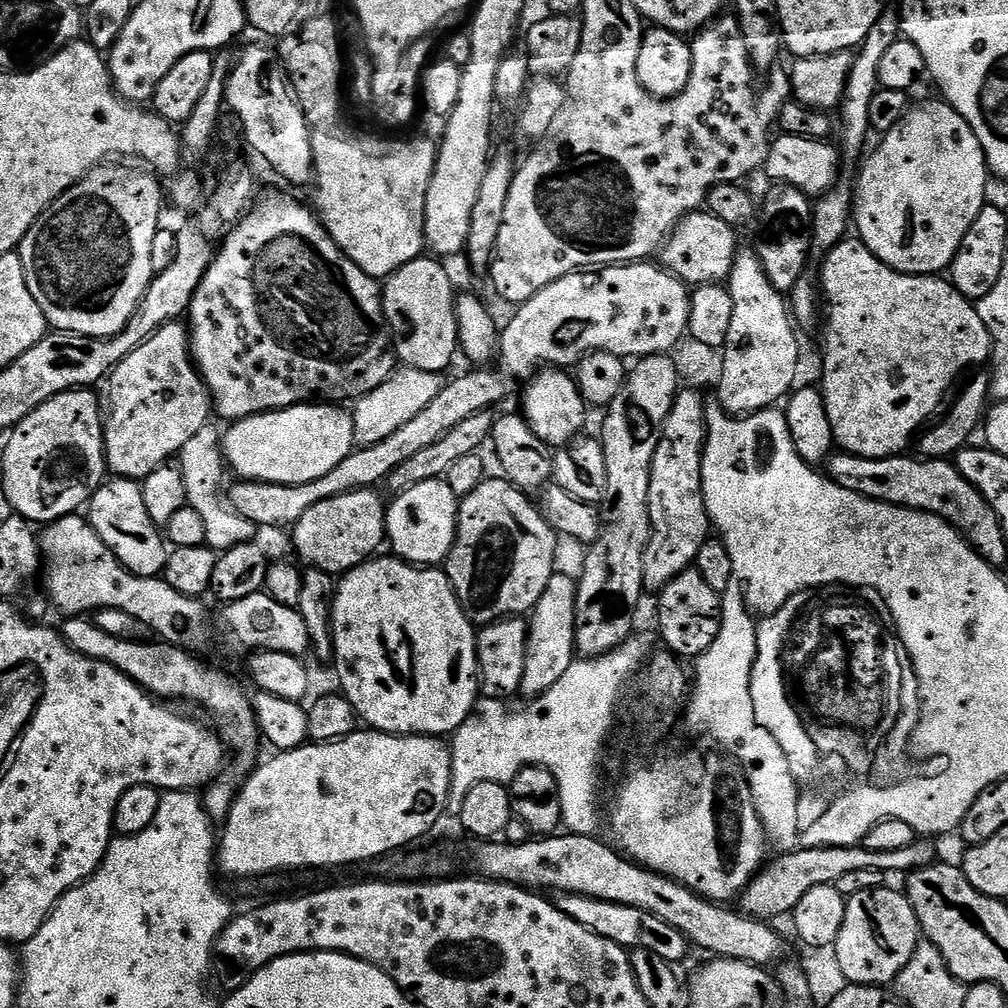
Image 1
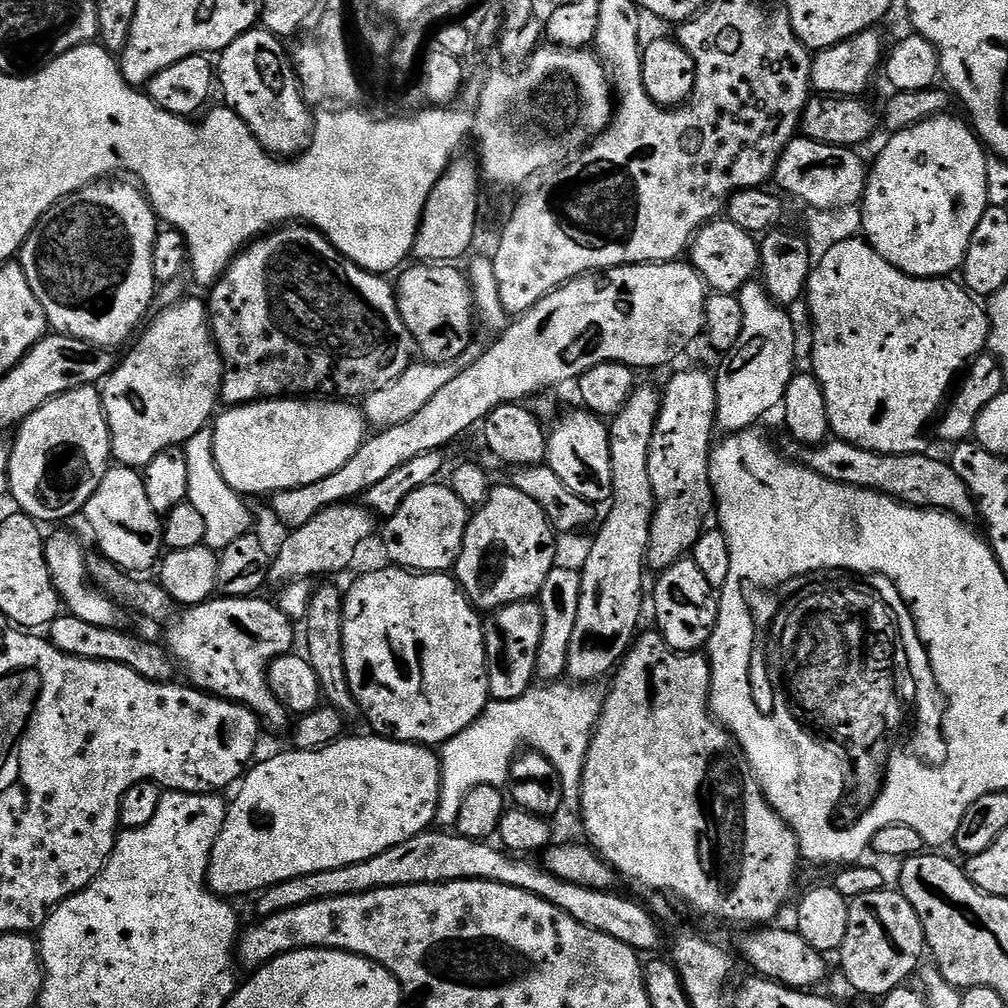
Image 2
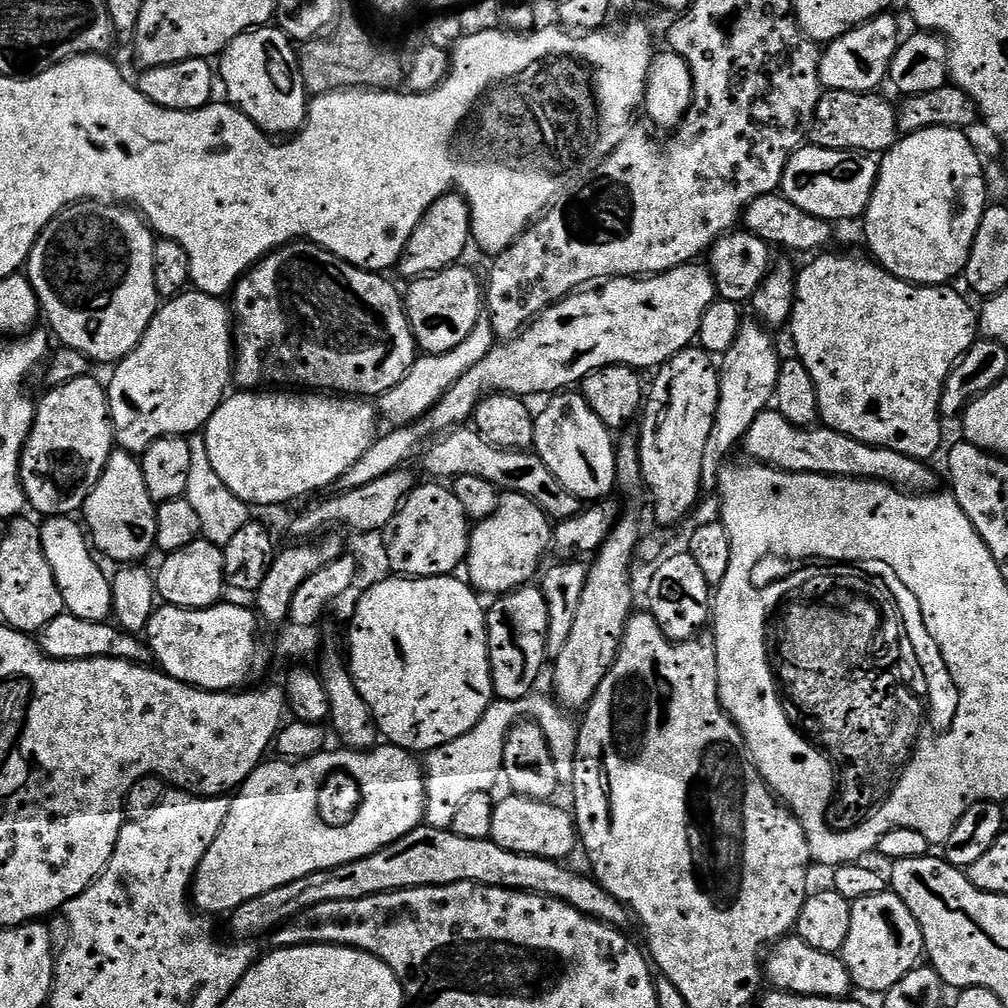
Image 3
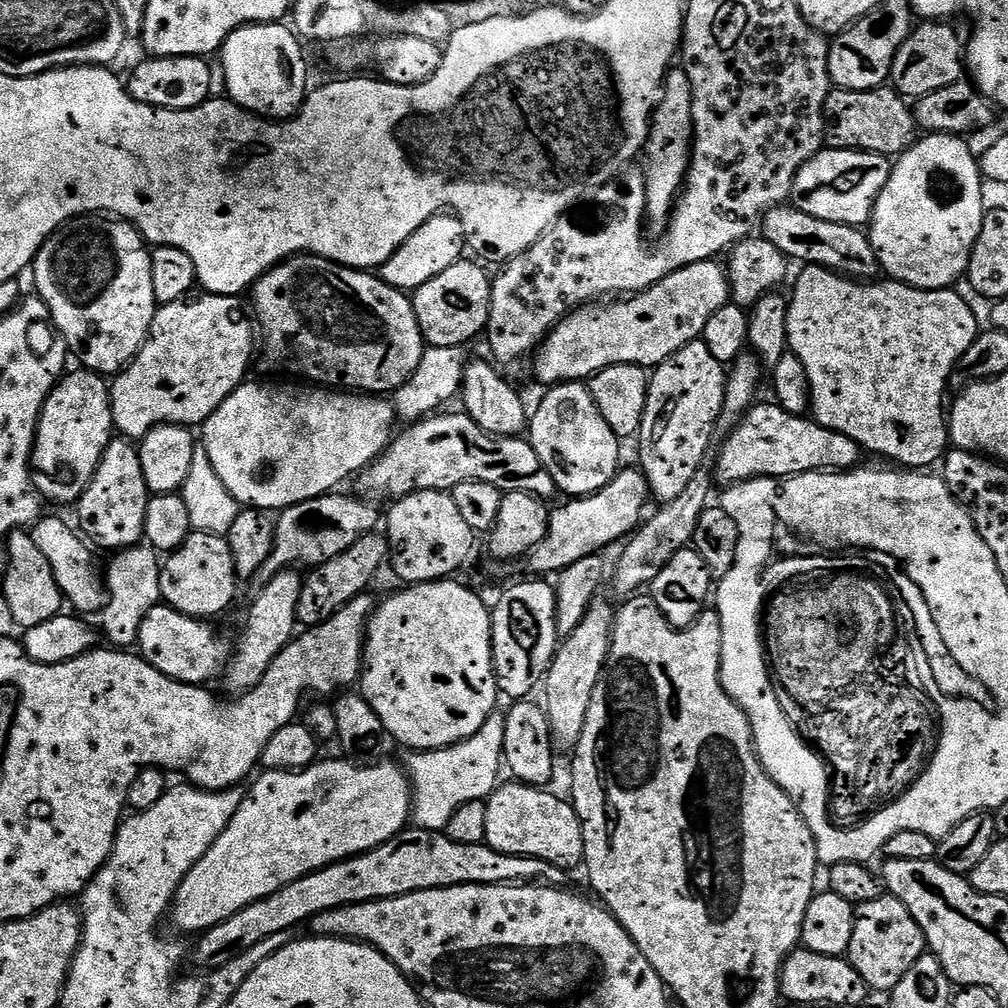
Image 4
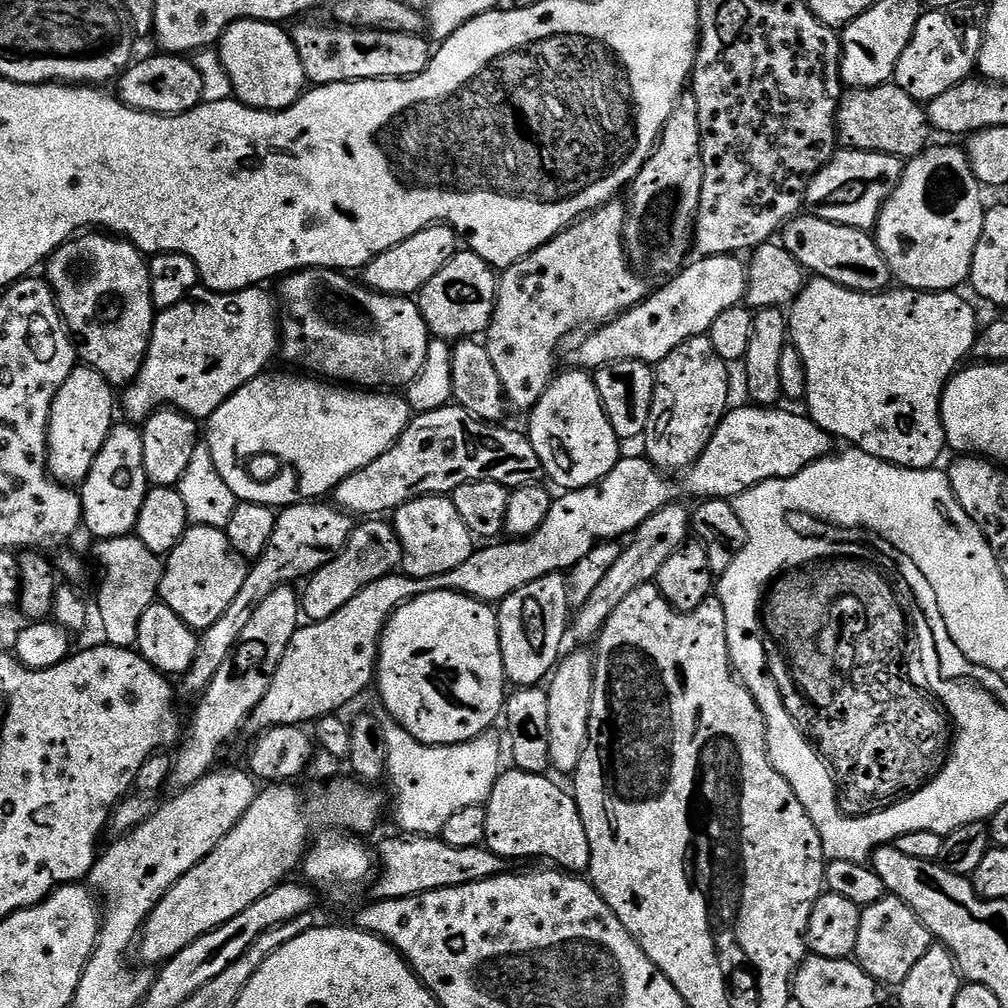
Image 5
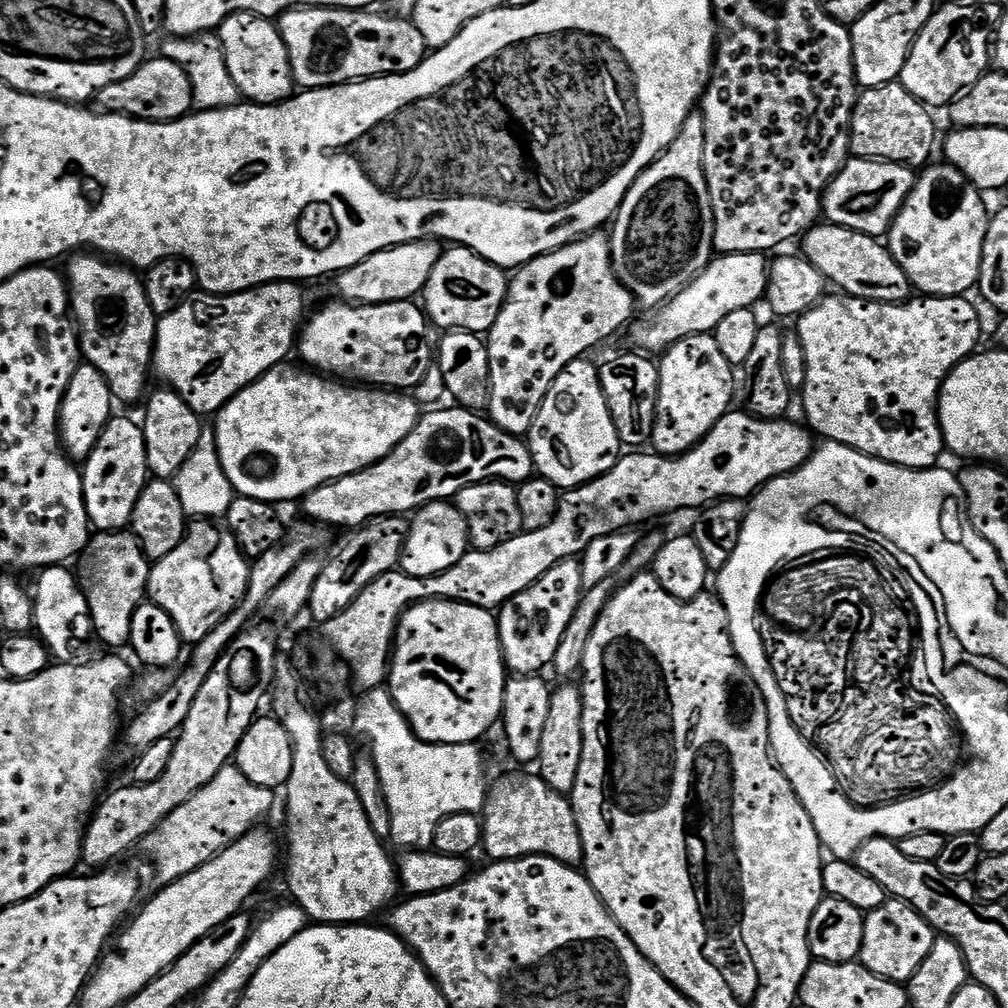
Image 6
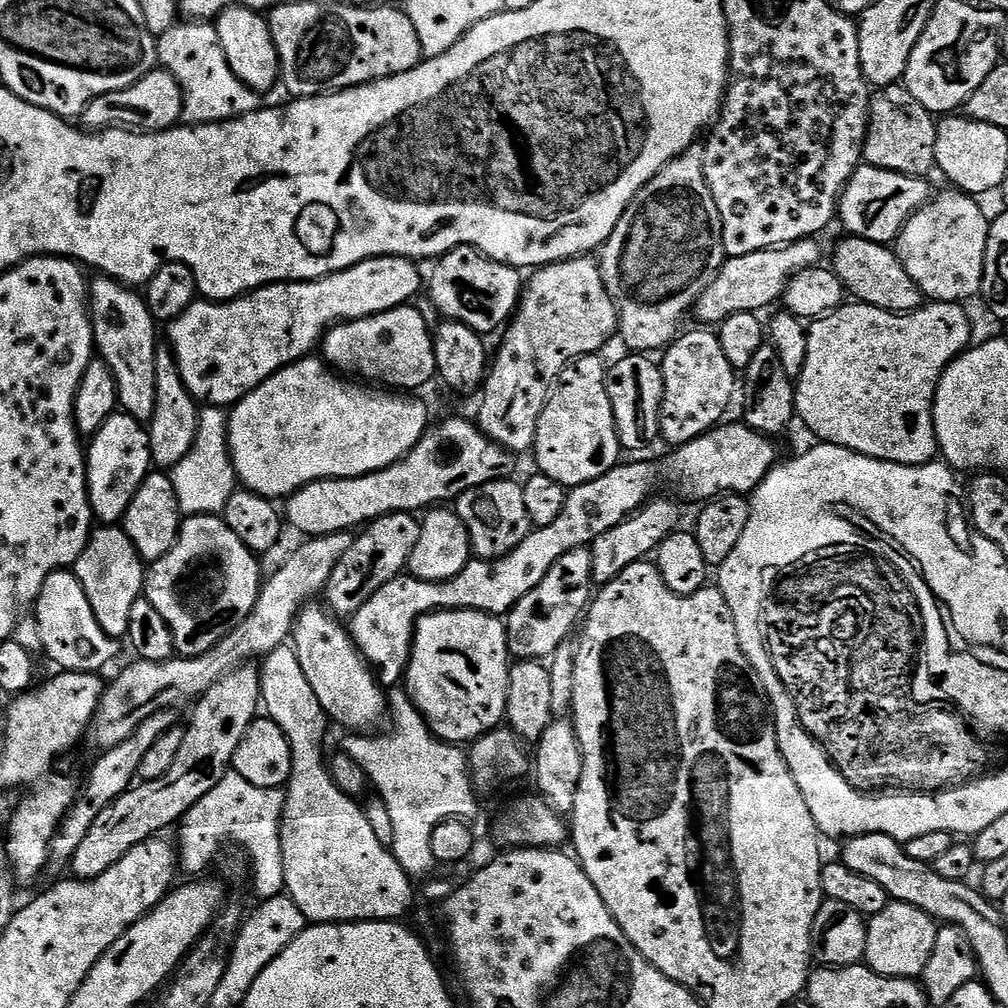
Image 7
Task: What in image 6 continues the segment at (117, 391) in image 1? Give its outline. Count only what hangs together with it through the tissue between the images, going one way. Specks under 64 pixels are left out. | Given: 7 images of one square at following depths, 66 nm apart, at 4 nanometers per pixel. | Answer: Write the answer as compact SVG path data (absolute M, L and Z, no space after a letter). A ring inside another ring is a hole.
M277 282L245 292L231 292L228 296L215 296L203 290L193 292L173 312L159 317L154 353L155 375L160 375L164 379L161 381L181 396L190 410L200 413L201 417L211 417L243 388L265 376L271 368L280 368L291 352L293 355L298 329L306 320L304 292L300 288L303 287L296 282Z

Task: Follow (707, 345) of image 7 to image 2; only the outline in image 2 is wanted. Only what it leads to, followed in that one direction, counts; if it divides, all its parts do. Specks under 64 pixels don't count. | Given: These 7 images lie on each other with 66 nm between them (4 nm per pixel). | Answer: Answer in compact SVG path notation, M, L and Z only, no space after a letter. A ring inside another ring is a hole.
M688 368L685 372L680 372L677 376L672 376L668 380L668 385L662 388L662 395L660 397L660 413L656 419L654 426L654 434L650 438L650 458L648 465L650 466L650 482L652 483L652 493L656 499L656 510L652 514L652 537L648 539L648 558L646 561L649 569L663 570L669 568L674 562L685 559L686 554L691 553L692 548L698 542L701 532L705 531L706 524L704 519L707 518L708 512L713 511L714 497L712 495L712 483L708 477L710 470L710 458L712 457L712 449L714 447L714 439L712 440L712 432L717 431L716 426L716 382L711 371L699 372L696 368Z

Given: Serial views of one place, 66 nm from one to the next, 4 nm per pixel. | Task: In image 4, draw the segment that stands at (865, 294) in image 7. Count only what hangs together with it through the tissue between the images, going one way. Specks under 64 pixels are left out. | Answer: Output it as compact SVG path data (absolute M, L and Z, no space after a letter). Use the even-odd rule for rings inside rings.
M781 206L770 210L762 221L763 239L774 242L778 250L787 256L789 261L801 260L801 265L819 264L829 268L831 272L839 272L861 282L871 281L881 275L880 260L872 245L869 233L859 227L838 222L826 222L822 218L814 218L814 214L806 214L795 206Z

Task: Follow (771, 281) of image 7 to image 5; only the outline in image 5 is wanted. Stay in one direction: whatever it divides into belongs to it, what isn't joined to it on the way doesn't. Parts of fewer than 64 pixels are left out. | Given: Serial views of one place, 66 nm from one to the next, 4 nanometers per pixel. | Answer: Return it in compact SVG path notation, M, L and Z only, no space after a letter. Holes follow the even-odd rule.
M736 254L694 260L667 282L661 283L664 285L657 292L655 289L641 304L589 331L589 336L577 346L572 356L576 363L573 365L580 370L595 370L619 360L643 360L645 364L655 366L682 342L708 333L714 326L714 318L718 318L722 310L735 308L745 299L748 274L745 261Z

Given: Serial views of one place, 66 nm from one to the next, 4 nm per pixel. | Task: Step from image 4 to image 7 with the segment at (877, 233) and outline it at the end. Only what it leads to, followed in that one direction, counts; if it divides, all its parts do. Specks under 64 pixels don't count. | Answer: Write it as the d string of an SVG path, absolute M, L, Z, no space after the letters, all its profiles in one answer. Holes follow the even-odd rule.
M948 190L952 192L940 192L931 197L927 204L923 204L912 217L906 222L906 226L900 235L894 241L894 251L896 257L902 262L902 266L906 266L906 274L910 274L910 278L914 278L914 282L918 282L918 286L924 291L925 297L932 302L943 302L946 304L954 304L957 302L968 302L972 295L980 292L980 287L984 281L984 259L986 258L986 238L988 237L989 217L984 217L984 212L979 208L977 197L968 195L967 192L959 190Z

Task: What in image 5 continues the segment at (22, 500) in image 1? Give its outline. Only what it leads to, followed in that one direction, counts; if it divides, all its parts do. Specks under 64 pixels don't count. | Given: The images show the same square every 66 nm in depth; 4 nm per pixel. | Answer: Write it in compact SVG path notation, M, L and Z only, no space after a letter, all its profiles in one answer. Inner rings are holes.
M78 366L62 382L58 394L50 410L48 423L48 475L57 484L79 486L90 474L90 466L94 466L94 458L98 458L98 450L106 442L106 438L114 427L112 411L117 411L118 404L112 401L113 385L109 384L98 370L87 366Z

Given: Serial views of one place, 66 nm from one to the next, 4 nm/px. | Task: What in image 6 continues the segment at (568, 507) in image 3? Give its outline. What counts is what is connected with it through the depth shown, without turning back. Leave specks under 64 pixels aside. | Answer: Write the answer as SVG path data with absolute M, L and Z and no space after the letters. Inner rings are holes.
M459 406L444 407L425 411L414 426L414 430L410 430L410 434L406 434L406 438L398 442L398 446L394 446L394 450L390 450L386 458L354 474L323 484L320 488L314 489L309 496L305 496L302 501L304 512L308 515L305 517L321 526L333 524L336 528L356 530L376 516L404 516L415 513L417 508L435 500L451 501L471 484L481 484L487 480L502 480L506 484L519 486L525 480L533 479L532 452L521 437L510 435L506 430L493 424L491 419L481 415L479 411Z

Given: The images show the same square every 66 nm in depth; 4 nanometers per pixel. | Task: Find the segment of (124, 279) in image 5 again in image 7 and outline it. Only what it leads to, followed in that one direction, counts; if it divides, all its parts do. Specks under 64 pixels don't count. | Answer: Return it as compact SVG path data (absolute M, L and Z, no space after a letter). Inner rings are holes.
M101 275L90 284L92 338L99 359L110 366L116 383L119 407L138 421L151 421L156 405L156 328L158 321L150 314L147 299L127 284Z

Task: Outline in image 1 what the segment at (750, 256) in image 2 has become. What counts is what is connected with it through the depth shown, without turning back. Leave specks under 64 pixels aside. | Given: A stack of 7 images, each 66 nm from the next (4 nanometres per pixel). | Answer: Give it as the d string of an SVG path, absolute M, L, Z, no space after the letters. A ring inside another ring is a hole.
M701 210L691 212L680 221L676 231L668 238L662 249L663 267L689 286L718 284L727 281L736 265L737 229L730 227L713 212Z

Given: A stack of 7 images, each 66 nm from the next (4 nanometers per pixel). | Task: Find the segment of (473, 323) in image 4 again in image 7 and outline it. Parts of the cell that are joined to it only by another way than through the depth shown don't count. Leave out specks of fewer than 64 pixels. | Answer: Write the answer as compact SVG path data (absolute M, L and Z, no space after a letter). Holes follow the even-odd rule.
M467 246L463 248L454 248L452 251L446 253L445 256L439 257L435 261L436 269L432 272L432 304L437 308L438 311L444 315L444 318L447 318L449 321L455 322L457 324L465 324L466 326L470 326L475 330L475 332L481 334L489 334L488 332L492 332L495 328L503 329L505 325L511 321L518 305L520 302L520 293L522 291L522 272L521 269L512 268L508 264L503 264L502 262L498 262L497 260L491 260L489 256L485 256L484 253L480 252L476 248L469 248Z

